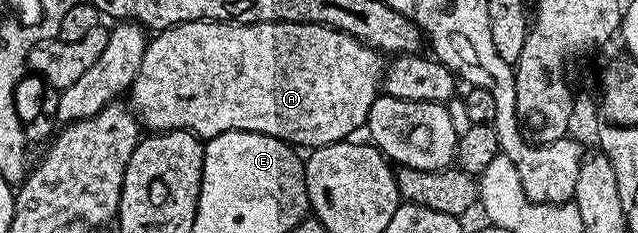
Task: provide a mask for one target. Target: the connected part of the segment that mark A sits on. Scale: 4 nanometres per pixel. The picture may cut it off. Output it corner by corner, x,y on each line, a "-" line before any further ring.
195,20
185,24
173,24
170,28
157,31
149,39
146,50
142,54
142,66
130,89
130,97
132,96
130,107
136,113
136,118
141,125
153,133
183,130
194,132
201,138
211,138
230,130
261,132
278,138
285,144
311,150
349,139
355,128
363,129
367,125
370,106
376,101
376,97
381,95
385,71
385,57
376,49
358,42
350,34
321,24
229,24
222,20

